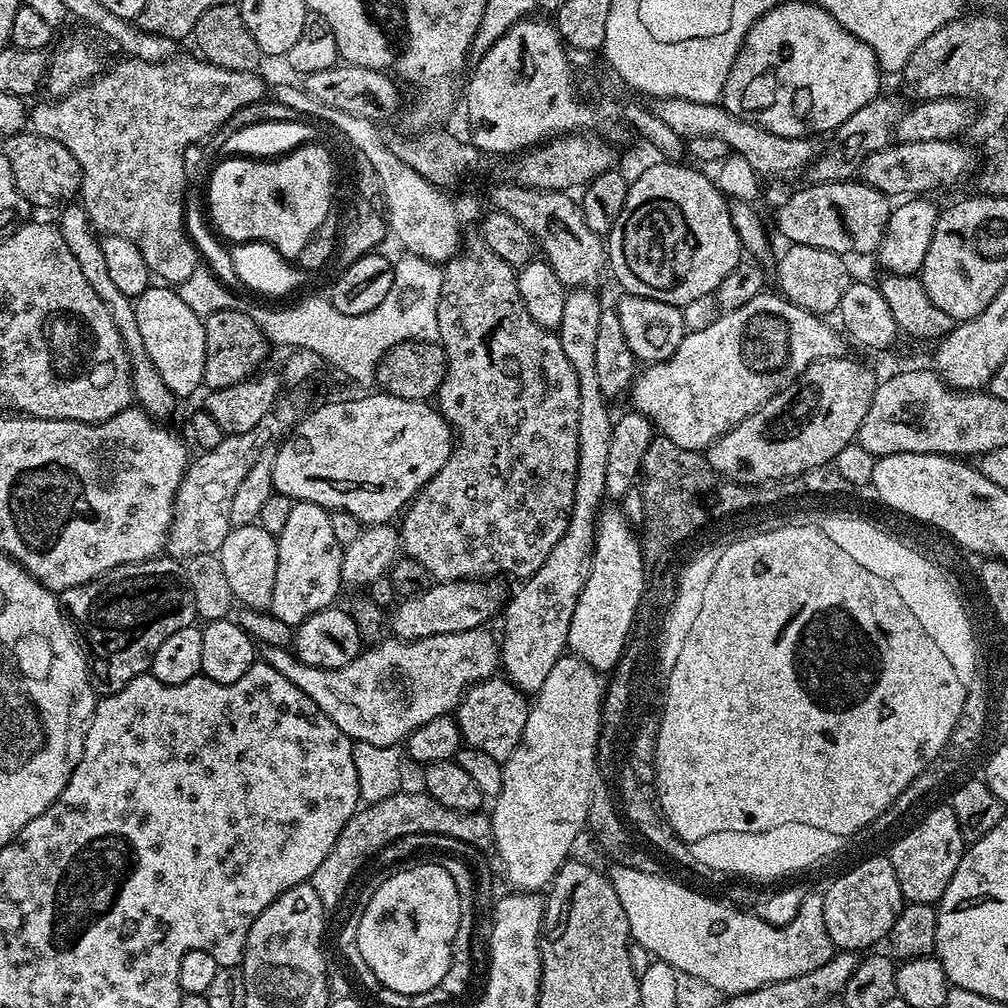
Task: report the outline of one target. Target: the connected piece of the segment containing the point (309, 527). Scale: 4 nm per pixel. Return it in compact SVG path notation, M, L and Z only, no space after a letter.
M293 503L286 527L280 531L278 546L278 574L274 578L274 598L271 613L282 622L299 626L307 616L337 603L336 595L342 589L340 571L344 548L334 538L330 526L329 509L317 504Z

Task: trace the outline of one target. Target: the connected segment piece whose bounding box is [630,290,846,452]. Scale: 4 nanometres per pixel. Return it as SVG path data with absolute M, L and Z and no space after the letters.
M765 290L750 298L746 306L717 315L713 324L697 332L689 331L672 357L660 363L649 363L644 368L645 372L643 369L637 375L630 389L631 407L651 420L653 429L663 439L691 452L707 450L715 440L757 412L767 400L774 398L774 394L796 381L814 361L845 355L845 337L839 331L836 333L827 324L827 319L802 310L784 299L783 295L773 292Z

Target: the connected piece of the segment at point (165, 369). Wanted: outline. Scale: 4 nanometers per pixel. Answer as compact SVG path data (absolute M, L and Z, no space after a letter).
M149 286L142 295L135 297L138 331L142 334L142 346L150 354L150 362L162 374L162 382L178 398L192 396L204 384L206 370L206 330L204 320L186 306L172 286Z

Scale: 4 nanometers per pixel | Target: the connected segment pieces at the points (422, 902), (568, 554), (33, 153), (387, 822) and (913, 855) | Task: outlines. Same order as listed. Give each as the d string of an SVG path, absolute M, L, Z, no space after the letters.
M438 862L420 864L405 872L393 871L388 881L382 883L370 898L358 924L357 944L366 966L376 976L377 985L398 994L418 995L444 983L452 965L452 948L458 934L458 890L454 878Z
M578 288L568 292L566 307L562 309L562 322L558 335L562 351L578 374L580 405L578 406L578 474L574 484L574 506L566 534L558 538L558 546L550 550L546 562L538 566L533 576L527 577L516 593L502 609L504 640L499 641L500 664L506 679L525 694L542 690L542 682L550 675L554 662L565 655L570 634L570 618L574 618L574 606L586 586L586 578L592 565L592 551L596 545L596 521L600 519L606 500L606 465L610 455L610 434L614 416L608 413L609 401L598 386L598 374L594 370L598 318L602 303L595 291Z
M25 130L16 136L9 136L3 141L2 154L10 162L10 170L14 174L14 182L33 209L48 208L51 204L63 205L77 199L82 182L82 170L78 166L78 158L62 146L62 142L54 142L54 138L42 138L31 130Z
M401 790L390 798L382 798L382 802L364 804L348 819L346 826L342 826L330 854L326 854L318 870L314 870L310 883L314 894L318 894L318 902L322 902L326 910L336 910L342 901L342 896L346 894L348 888L353 887L352 879L359 874L360 867L388 845L402 841L400 839L403 836L438 836L437 838L453 842L461 840L472 848L491 849L492 817L485 813L483 816L482 813L480 810L474 812L450 810L450 806L442 806L442 802L438 802L423 790L417 792Z
M951 807L936 808L924 816L917 828L912 828L890 851L894 874L905 901L914 904L935 905L942 898L958 862L964 857L965 842L958 830L958 818L954 818Z

